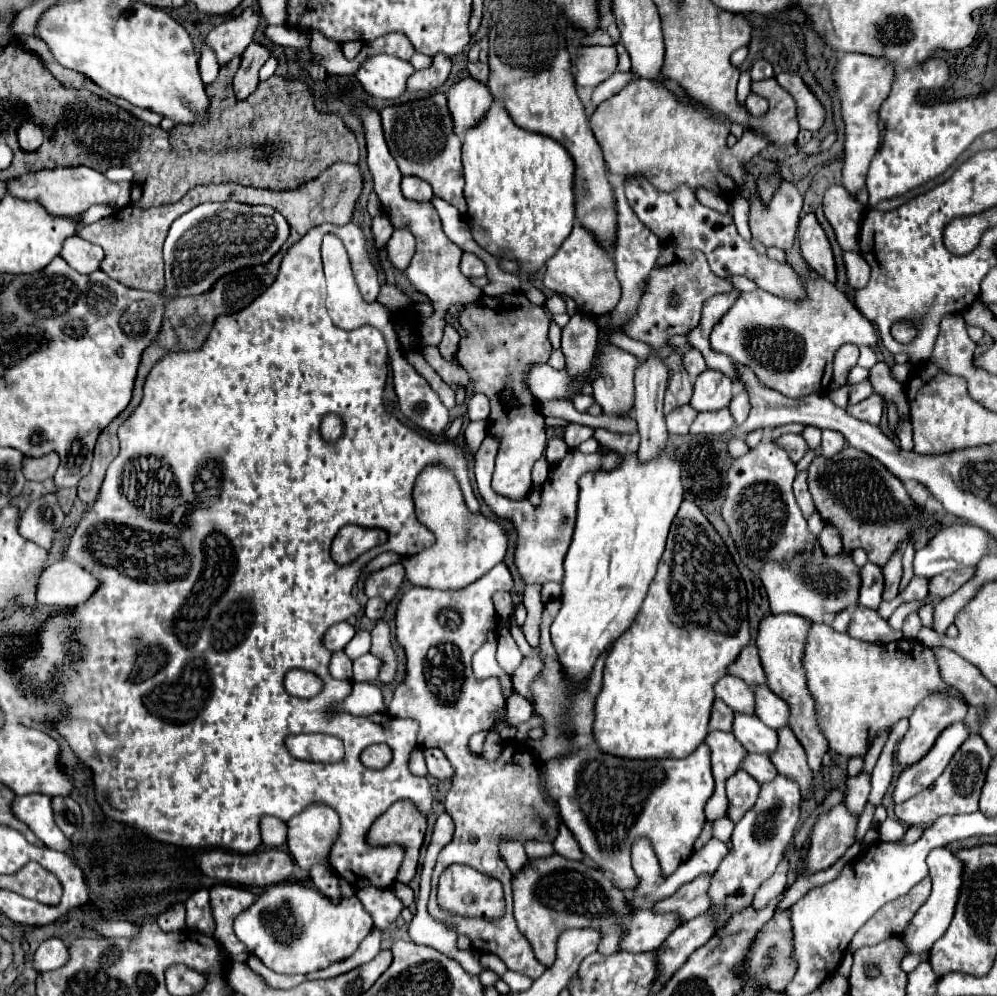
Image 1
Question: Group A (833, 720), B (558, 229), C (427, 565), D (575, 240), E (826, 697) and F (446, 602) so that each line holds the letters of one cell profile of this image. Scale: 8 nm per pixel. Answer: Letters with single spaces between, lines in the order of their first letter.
A E
B
C
D
F

